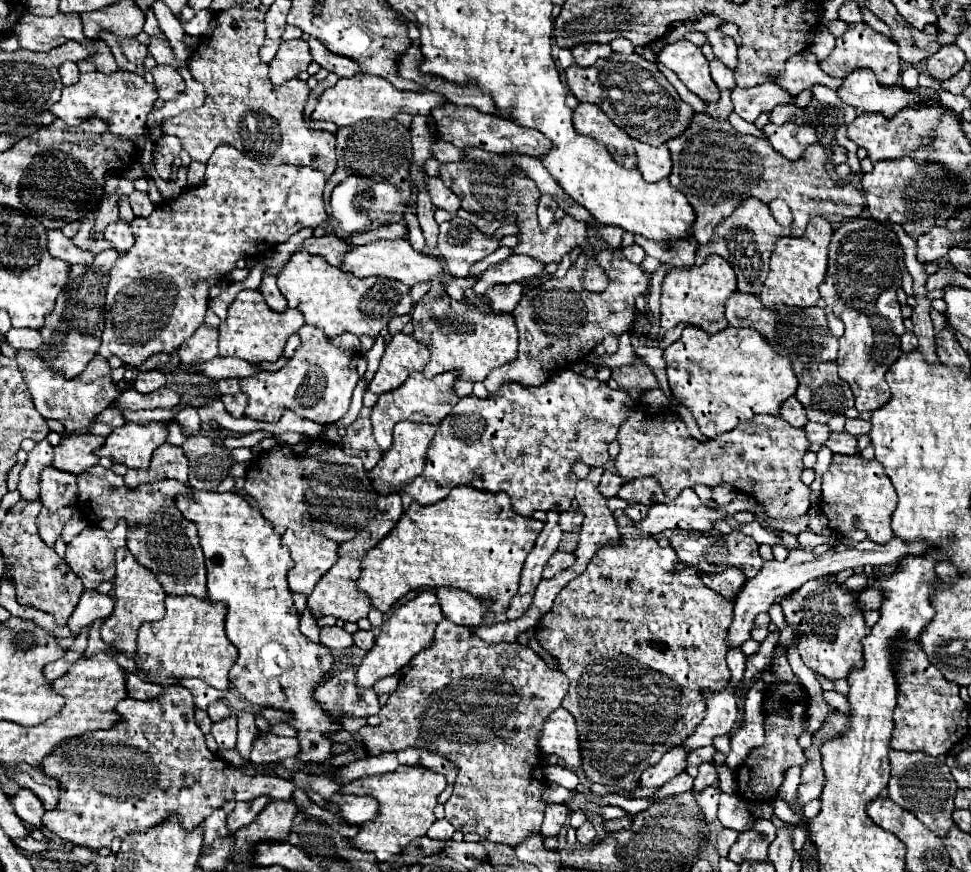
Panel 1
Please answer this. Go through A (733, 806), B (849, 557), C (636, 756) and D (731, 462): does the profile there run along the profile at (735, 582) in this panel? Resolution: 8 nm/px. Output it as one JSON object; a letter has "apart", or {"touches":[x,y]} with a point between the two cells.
{"A":"apart","B":{"touches":[740,590]},"C":{"touches":[713,589]},"D":"apart"}

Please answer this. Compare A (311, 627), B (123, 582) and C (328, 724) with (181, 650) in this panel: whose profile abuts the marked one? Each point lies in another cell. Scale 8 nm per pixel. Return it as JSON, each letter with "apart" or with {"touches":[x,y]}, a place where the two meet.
{"A":"apart","B":{"touches":[147,621]},"C":{"touches":[227,637]}}

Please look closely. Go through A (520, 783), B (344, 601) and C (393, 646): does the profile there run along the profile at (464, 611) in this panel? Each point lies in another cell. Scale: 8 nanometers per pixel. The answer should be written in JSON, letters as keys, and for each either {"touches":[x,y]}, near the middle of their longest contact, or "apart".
{"A":{"touches":[458,624]},"B":"apart","C":{"touches":[438,603]}}

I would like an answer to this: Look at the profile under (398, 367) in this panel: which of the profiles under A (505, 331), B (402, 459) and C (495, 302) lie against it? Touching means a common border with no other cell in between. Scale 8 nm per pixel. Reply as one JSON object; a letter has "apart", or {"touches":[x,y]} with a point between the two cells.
{"A":{"touches":[425,348]},"B":"apart","C":"apart"}

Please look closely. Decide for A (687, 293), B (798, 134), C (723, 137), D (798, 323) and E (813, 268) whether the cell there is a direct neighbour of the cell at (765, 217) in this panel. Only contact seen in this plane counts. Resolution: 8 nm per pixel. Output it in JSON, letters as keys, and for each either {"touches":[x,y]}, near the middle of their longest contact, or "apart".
{"A":{"touches":[728,263]},"B":"apart","C":{"touches":[731,215]},"D":{"touches":[748,293]},"E":{"touches":[769,263]}}

